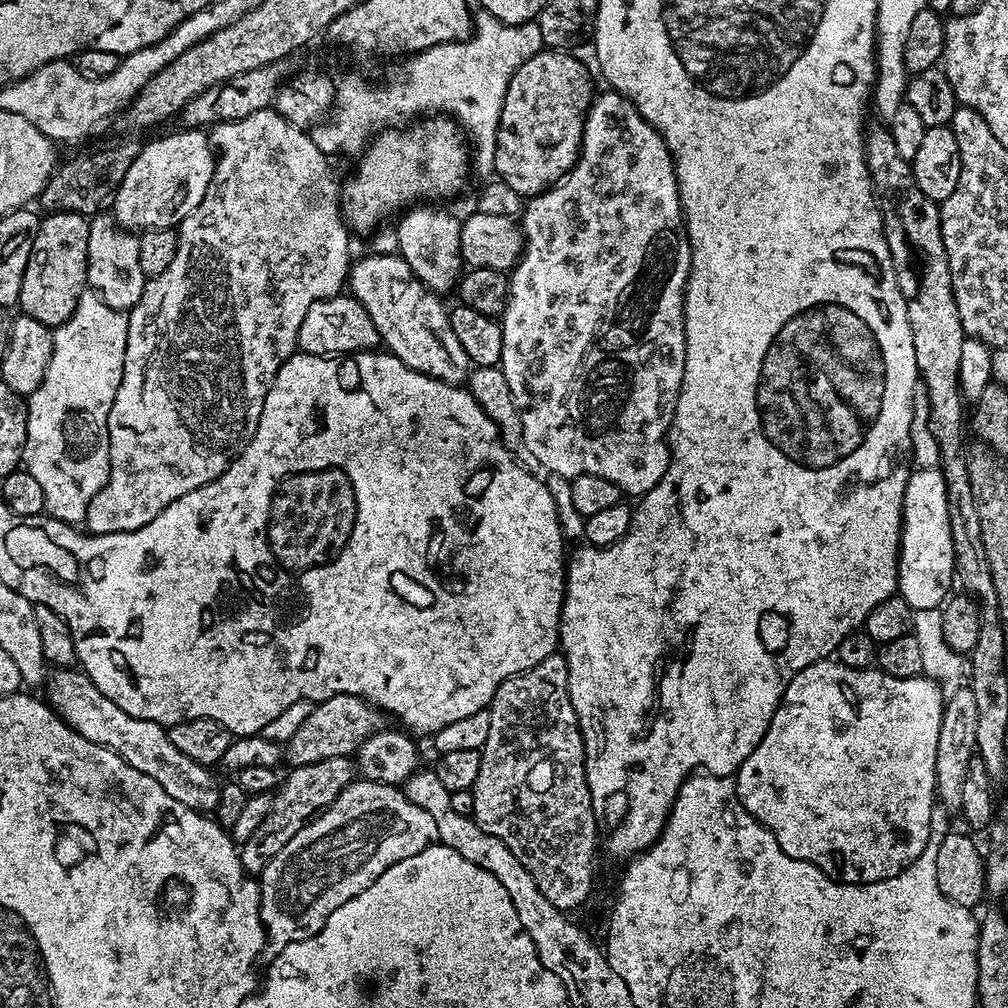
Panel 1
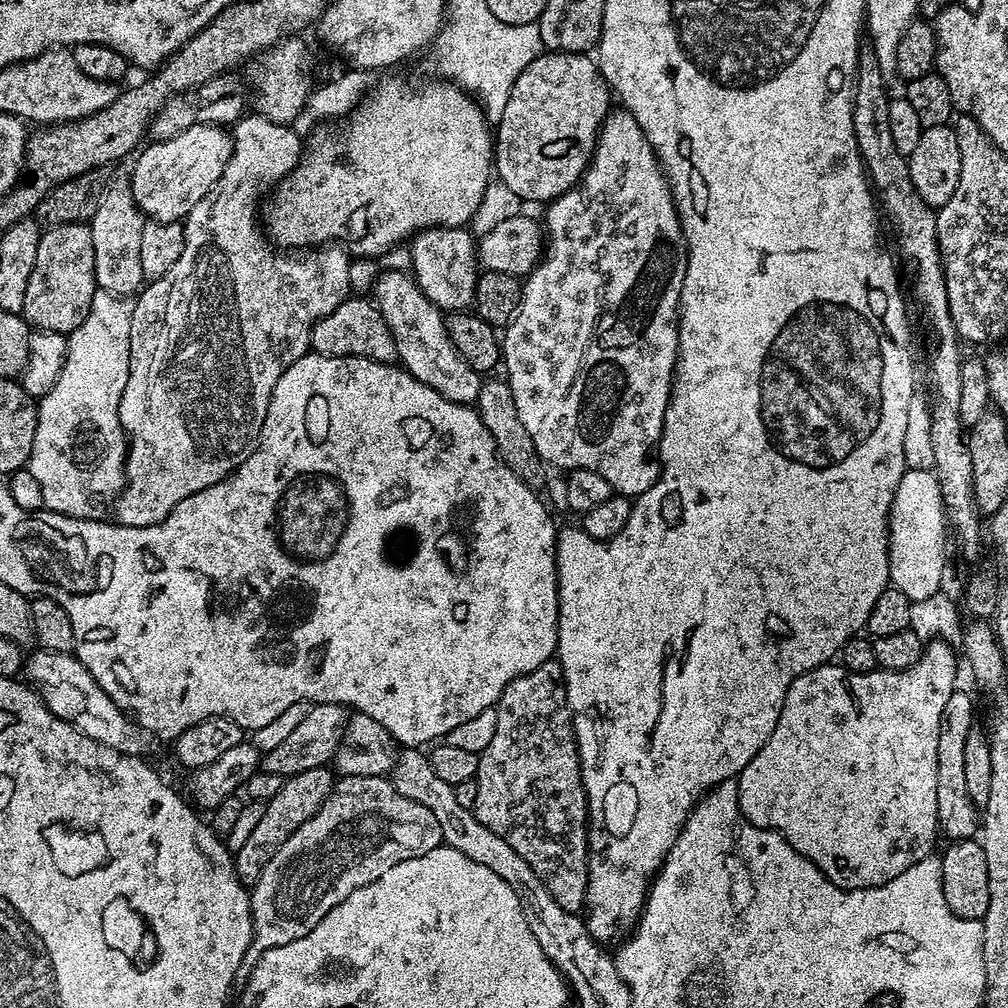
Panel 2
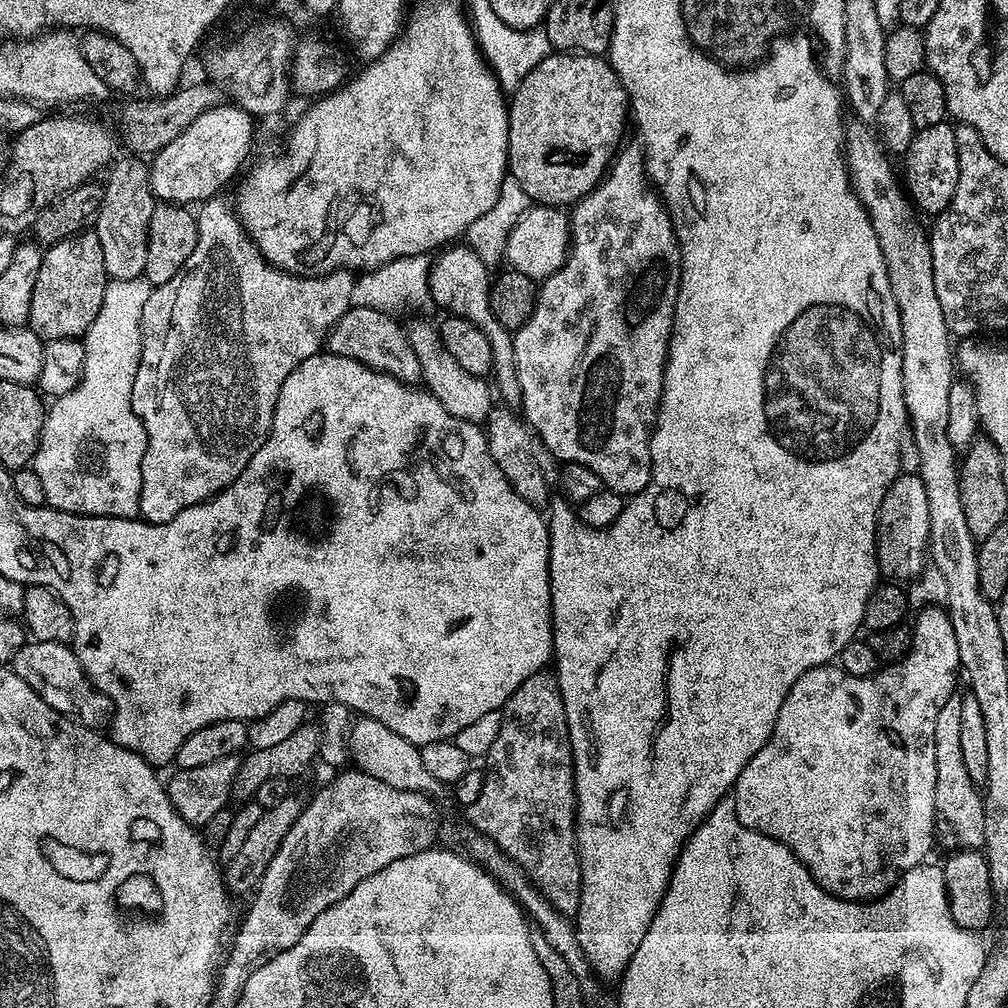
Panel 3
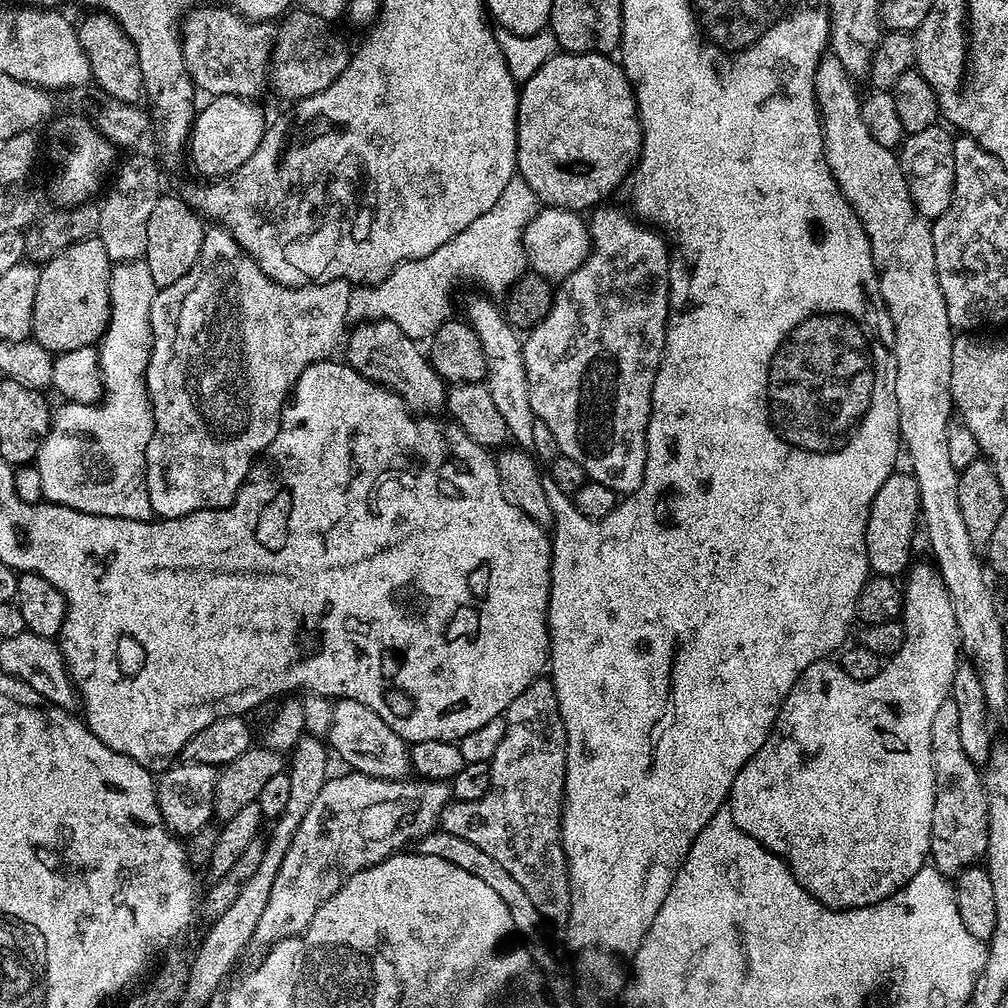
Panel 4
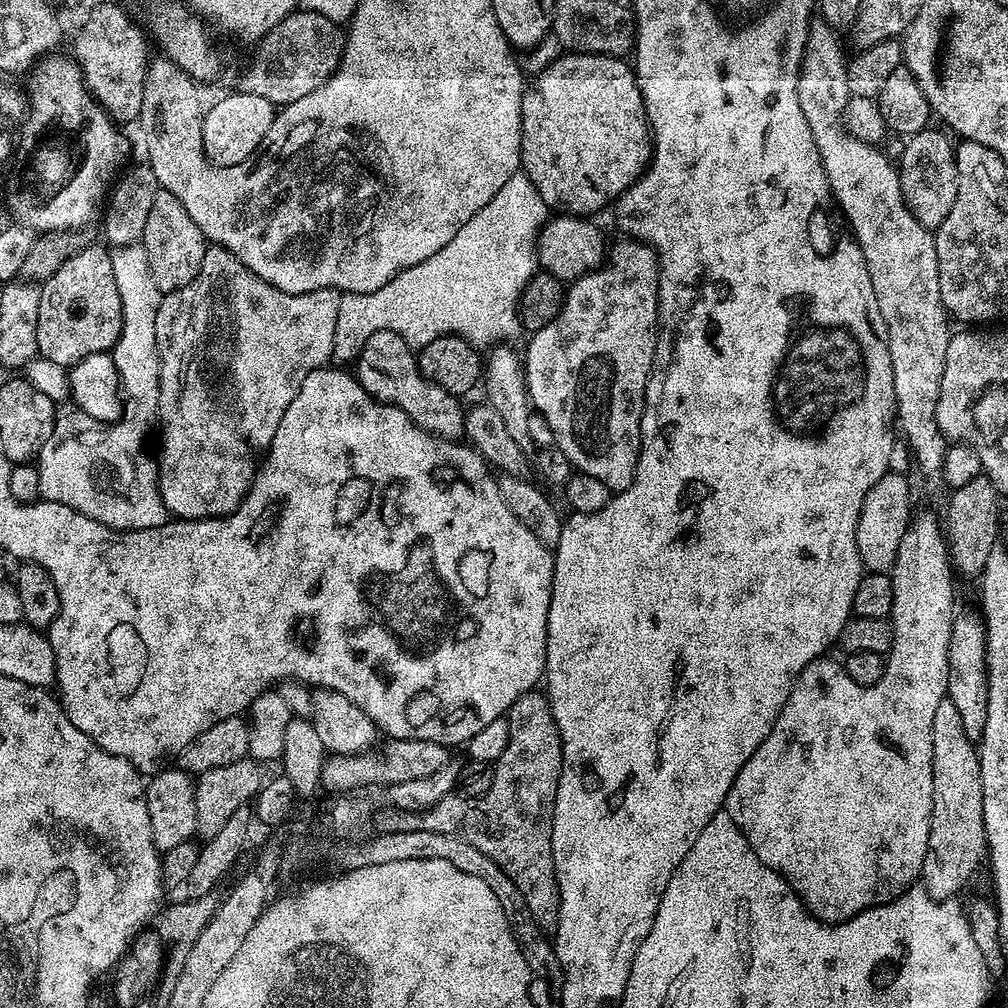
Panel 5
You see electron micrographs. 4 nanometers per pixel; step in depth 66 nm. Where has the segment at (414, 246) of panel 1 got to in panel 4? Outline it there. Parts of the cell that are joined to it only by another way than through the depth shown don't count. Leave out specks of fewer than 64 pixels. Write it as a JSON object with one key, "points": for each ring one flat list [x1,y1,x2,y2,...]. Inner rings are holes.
{"points":[[477,292,470,295,465,304,465,319,478,334,485,351,487,374,484,383,490,391,494,406,506,422,511,441,525,451,531,451,536,442,537,419,530,406,529,379,526,378,524,345,517,329,505,319,501,307,491,301,489,295]]}

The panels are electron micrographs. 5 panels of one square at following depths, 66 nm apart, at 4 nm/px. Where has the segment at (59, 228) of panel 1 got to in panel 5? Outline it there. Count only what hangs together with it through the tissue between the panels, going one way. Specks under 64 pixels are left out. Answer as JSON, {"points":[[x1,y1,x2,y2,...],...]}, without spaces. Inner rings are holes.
{"points":[[103,243,78,250,39,289,36,351,43,359,71,366,90,354,116,347,122,328,122,298,118,298,118,282,114,282,112,253]]}

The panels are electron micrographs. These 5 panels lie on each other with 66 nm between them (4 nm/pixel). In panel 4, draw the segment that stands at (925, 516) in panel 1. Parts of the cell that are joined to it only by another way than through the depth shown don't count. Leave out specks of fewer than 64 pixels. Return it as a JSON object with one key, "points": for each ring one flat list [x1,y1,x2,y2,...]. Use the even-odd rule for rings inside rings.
{"points":[[893,472,886,482,874,494,874,502,870,506,870,518,866,522,866,554,869,569,877,576,893,578,907,573,913,563,912,539,918,532,920,520,920,495,918,482,911,472]]}

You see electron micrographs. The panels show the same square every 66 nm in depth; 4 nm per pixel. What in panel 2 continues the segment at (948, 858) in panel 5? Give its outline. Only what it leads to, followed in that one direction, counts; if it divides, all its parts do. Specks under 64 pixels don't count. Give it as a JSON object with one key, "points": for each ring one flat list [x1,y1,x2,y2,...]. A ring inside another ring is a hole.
{"points":[[963,690,950,694,946,710,942,710,942,722,938,730,938,810,936,823,939,831,948,835,949,841,970,840,978,832,978,809,970,802,970,793,966,790,965,751,966,737,974,726,976,708,972,705,972,696]]}

